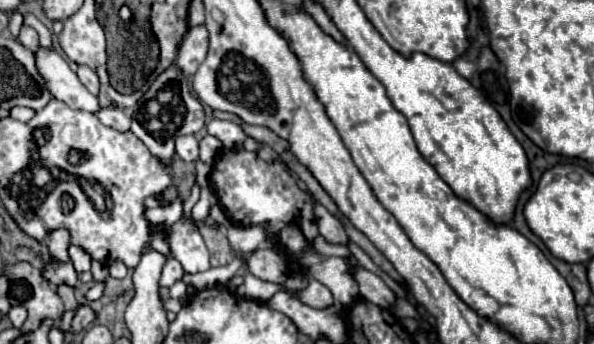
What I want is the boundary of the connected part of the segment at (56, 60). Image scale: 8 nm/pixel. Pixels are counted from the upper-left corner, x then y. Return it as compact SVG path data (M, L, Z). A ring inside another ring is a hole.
M40 47L36 51L36 63L54 99L66 103L70 109L80 109L88 113L98 113L102 109L98 97L86 91L78 75L68 67L68 63L56 51L48 51Z

